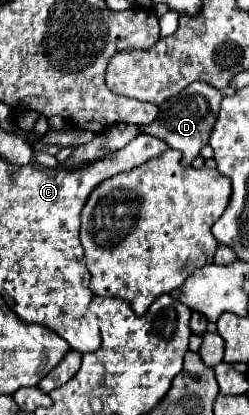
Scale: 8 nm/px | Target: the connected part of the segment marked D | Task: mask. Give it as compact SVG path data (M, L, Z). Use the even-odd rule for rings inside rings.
M193 82L191 86L187 86L183 92L179 92L177 96L165 100L161 104L159 116L153 120L153 124L145 126L143 132L145 134L153 134L161 140L165 140L171 148L183 152L183 166L189 166L201 152L201 148L209 142L211 136L211 128L215 126L217 114L219 114L219 104L223 100L221 90L211 88L205 82Z

